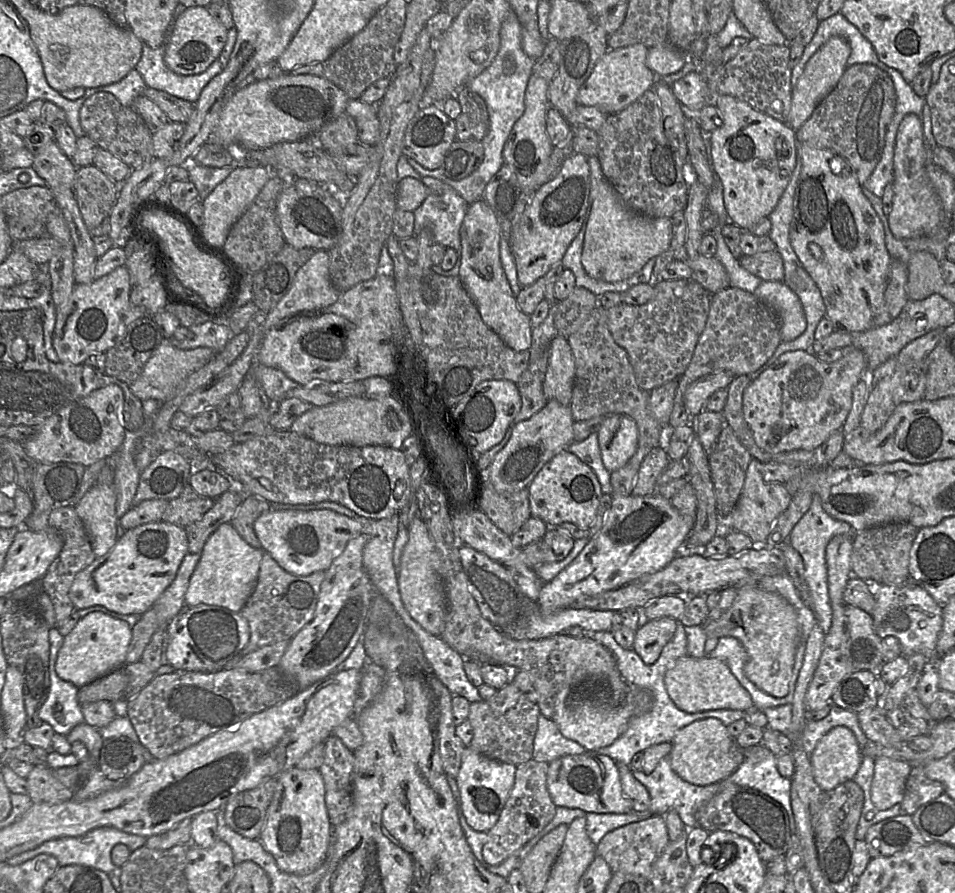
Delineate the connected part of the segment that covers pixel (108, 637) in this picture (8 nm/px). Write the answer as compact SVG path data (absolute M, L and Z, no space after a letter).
M100 611L82 617L73 630L64 636L59 649L55 670L64 681L80 688L110 672L124 667L127 649L132 637L132 627L123 620L113 618Z

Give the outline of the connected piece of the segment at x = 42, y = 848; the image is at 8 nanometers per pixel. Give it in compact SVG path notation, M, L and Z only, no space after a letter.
M100 827L81 836L48 840L32 850L13 856L8 859L6 863L9 865L19 865L40 854L50 854L57 859L59 866L77 864L111 874L117 873L117 870L119 869L119 867L116 867L111 860L111 850L116 844L124 844L132 852L145 845L146 841L147 838L144 836L126 833L113 827Z

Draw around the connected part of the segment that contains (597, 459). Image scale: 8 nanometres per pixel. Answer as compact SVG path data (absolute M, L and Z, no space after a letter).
M597 432L592 433L583 441L571 443L566 450L576 455L594 471L603 494L613 494L610 484L611 473L603 465Z

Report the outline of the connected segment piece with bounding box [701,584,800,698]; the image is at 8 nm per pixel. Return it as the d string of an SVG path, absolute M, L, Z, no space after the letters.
M757 584L738 586L738 594L732 606L718 619L709 624L701 625L708 638L735 637L744 646L747 661L744 666L746 677L763 692L781 698L789 693L789 686L793 675L795 655L799 642L800 626L795 608L781 595L768 592Z

